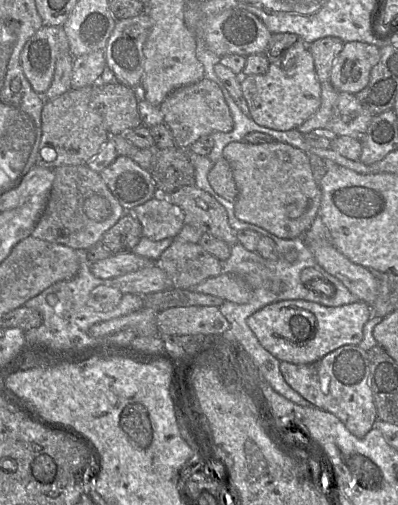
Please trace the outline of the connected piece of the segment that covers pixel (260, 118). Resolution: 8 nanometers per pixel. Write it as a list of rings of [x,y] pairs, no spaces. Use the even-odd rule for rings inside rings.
[[[308,46],[280,63],[270,63],[265,74],[241,77],[241,89],[253,120],[278,131],[295,129],[312,116],[321,104],[321,83]]]

